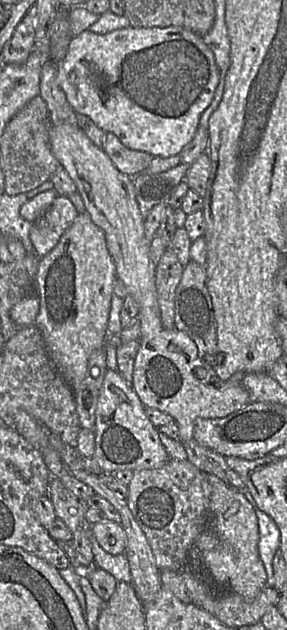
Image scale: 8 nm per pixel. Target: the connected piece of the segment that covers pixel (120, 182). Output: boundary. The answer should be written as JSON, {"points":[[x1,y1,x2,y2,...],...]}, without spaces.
{"points":[[62,123,49,124,49,140,52,152,76,184,85,212,95,225,105,234,106,245,116,268,116,279,123,281,128,294,132,296,139,308,141,328,140,348,136,354,131,385,145,407,156,408,170,414,178,424,178,440,183,444,193,435,194,424,198,419,214,419,225,417,250,403,249,392,241,383,216,386,210,382,210,374,198,358,198,349,192,339,175,328,165,329,161,323,155,283,155,266,149,255,149,241,145,237,144,220,135,196,132,176,120,172,102,147,96,146,88,136,76,125]]}

